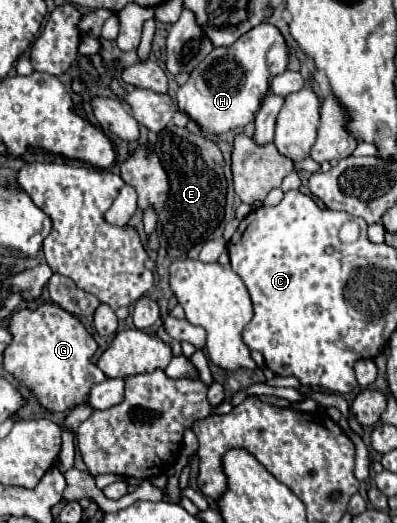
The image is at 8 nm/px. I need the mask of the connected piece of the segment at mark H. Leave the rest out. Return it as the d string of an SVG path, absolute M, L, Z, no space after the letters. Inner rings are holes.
M268 22L252 28L248 34L244 34L238 42L234 42L230 48L214 48L190 74L188 82L184 86L178 88L176 92L176 104L180 108L180 112L188 114L200 128L204 134L214 134L214 136L222 136L226 132L244 128L246 124L254 122L254 116L264 100L264 96L268 94L270 88L270 78L274 78L276 74L282 74L286 70L288 64L288 46L280 34L280 30Z

